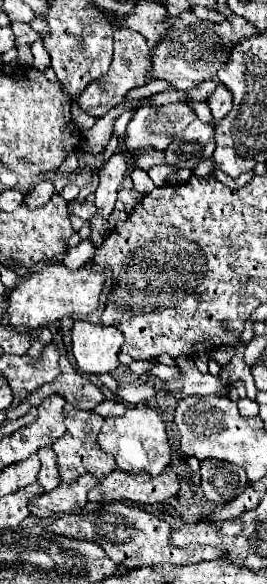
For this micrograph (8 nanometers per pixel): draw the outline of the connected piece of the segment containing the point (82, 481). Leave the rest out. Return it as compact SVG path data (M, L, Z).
M87 473L75 483L61 483L55 491L33 497L29 511L35 517L55 517L61 513L79 513L87 505L87 493L97 485L97 479Z

